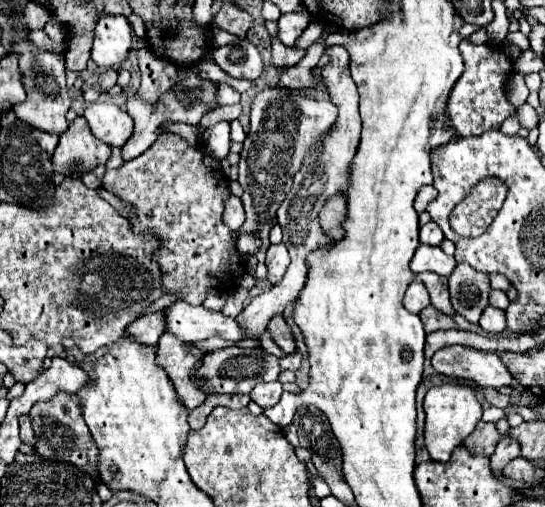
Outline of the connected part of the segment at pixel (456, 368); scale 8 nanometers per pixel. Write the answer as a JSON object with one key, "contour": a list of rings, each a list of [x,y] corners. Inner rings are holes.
{"contour":[[[455,344],[441,348],[441,356],[433,356],[431,364],[441,374],[469,378],[481,386],[513,386],[513,376],[509,374],[507,366],[503,366],[501,356],[497,352],[475,350],[469,346]]]}

